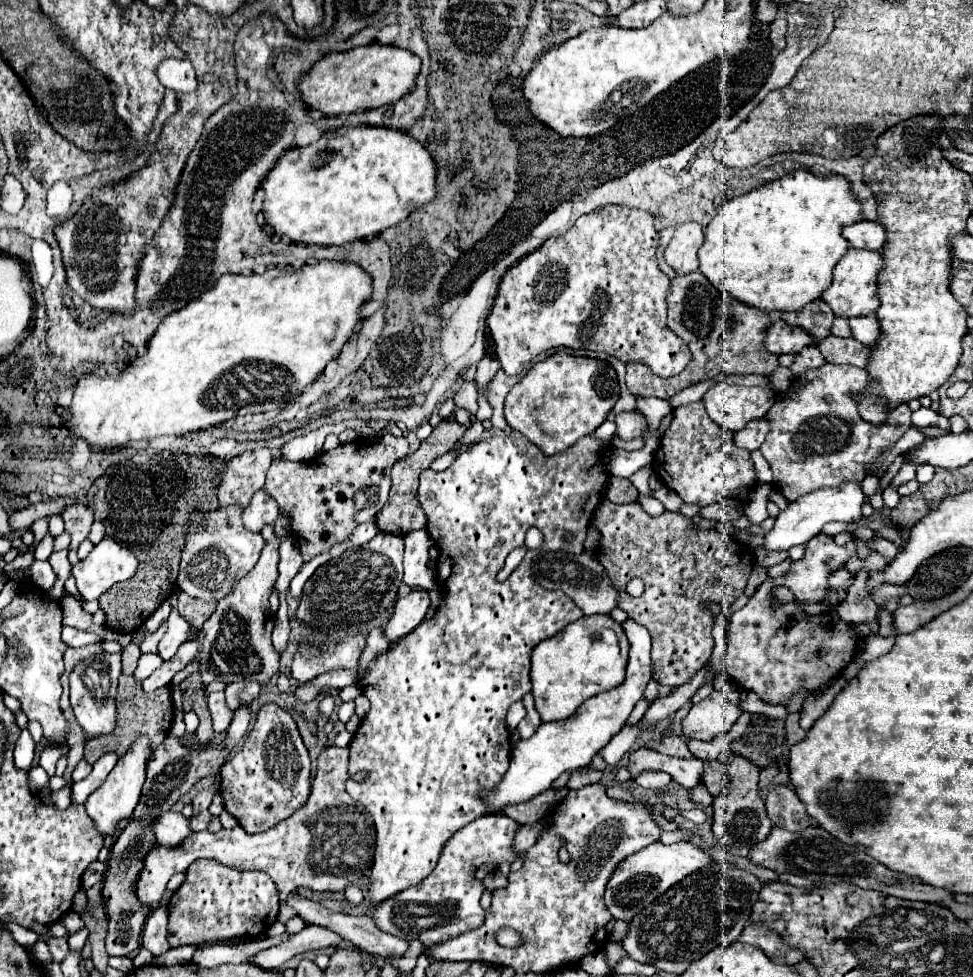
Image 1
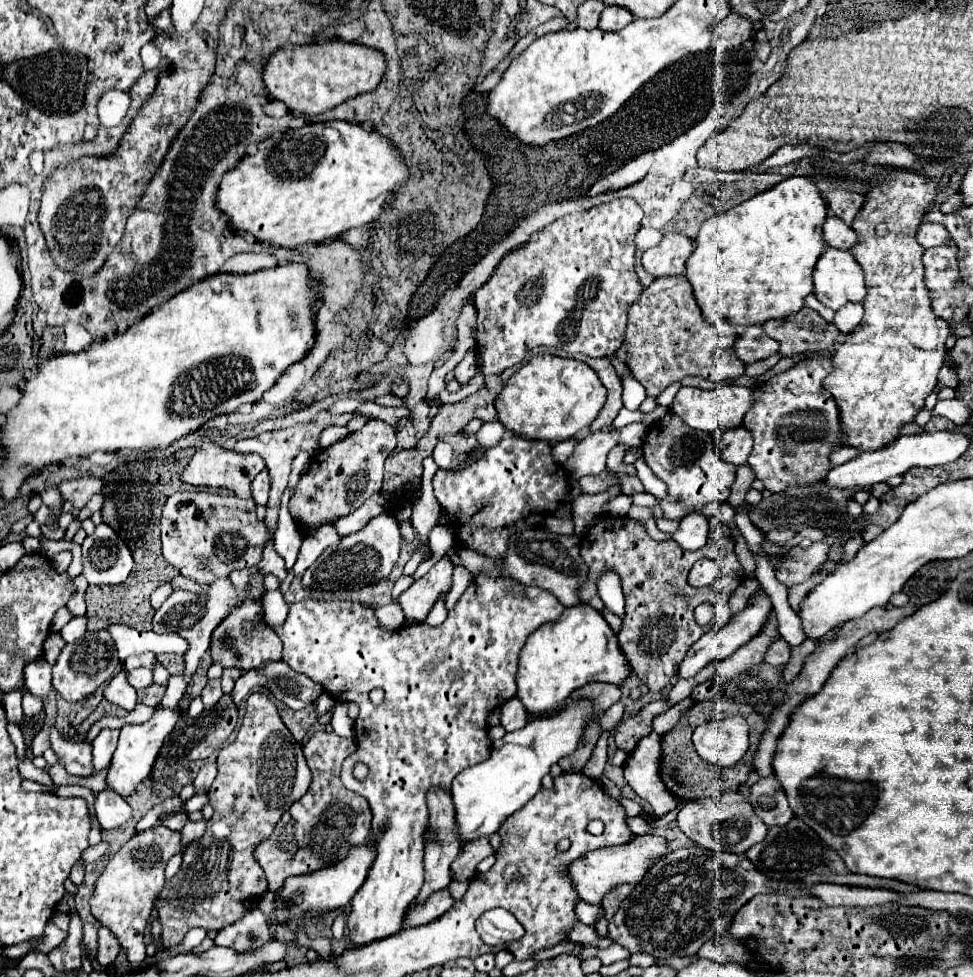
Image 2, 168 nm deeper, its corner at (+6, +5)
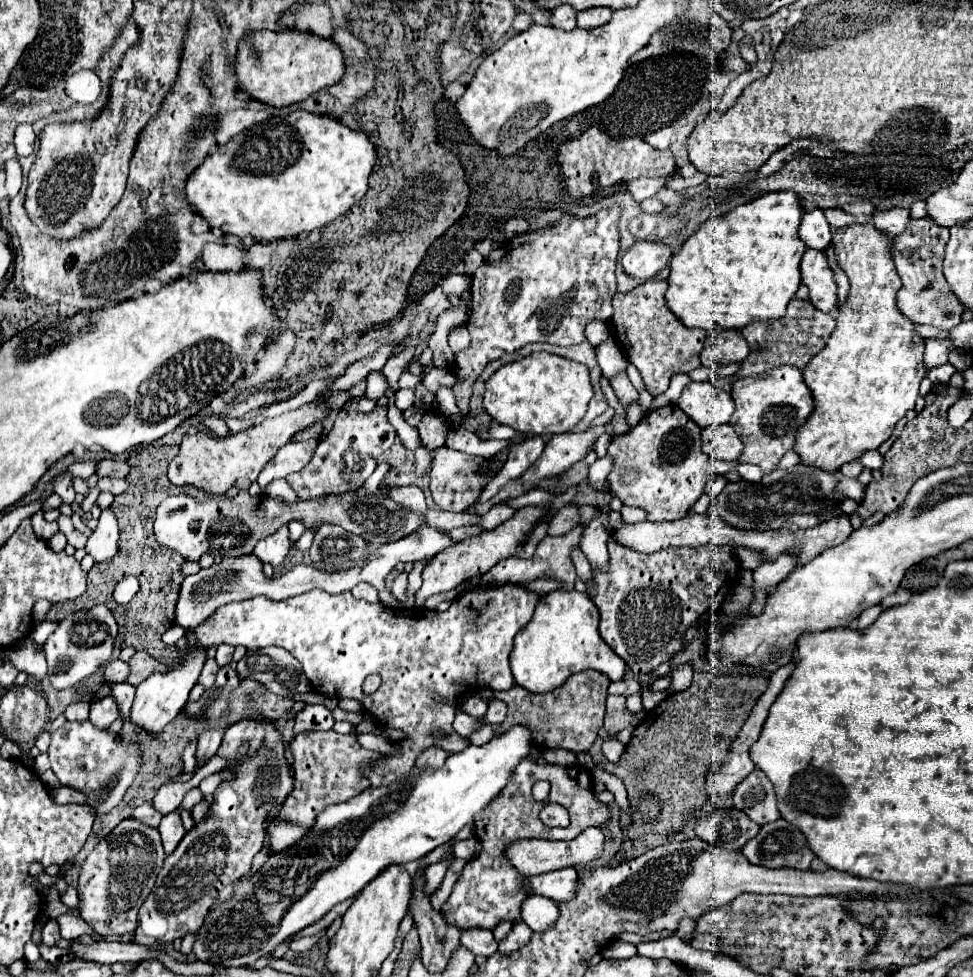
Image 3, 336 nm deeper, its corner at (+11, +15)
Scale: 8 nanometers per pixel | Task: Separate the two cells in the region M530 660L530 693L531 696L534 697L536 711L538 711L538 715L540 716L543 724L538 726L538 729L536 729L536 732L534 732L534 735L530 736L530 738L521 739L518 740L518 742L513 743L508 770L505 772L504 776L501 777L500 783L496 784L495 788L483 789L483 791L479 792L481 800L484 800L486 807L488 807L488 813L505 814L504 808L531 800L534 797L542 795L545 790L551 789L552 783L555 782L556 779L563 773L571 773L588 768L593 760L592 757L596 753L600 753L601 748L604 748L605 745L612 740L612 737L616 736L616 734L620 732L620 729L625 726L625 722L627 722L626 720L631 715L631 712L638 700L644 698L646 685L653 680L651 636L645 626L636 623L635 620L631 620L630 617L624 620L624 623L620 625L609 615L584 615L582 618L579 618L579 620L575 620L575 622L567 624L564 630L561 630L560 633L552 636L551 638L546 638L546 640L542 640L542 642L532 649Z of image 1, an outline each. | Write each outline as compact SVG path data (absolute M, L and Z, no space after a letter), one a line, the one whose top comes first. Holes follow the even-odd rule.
M584 615L536 645L530 654L530 693L542 723L566 720L588 698L620 686L629 648L624 629L609 615Z
M630 617L621 625L628 637L629 657L625 678L616 688L611 688L585 700L573 716L557 722L540 724L530 738L513 743L508 770L495 788L479 792L488 813L505 814L504 808L526 802L552 788L552 783L563 773L584 770L592 757L616 736L638 702L644 698L646 685L652 679L651 636L648 629Z

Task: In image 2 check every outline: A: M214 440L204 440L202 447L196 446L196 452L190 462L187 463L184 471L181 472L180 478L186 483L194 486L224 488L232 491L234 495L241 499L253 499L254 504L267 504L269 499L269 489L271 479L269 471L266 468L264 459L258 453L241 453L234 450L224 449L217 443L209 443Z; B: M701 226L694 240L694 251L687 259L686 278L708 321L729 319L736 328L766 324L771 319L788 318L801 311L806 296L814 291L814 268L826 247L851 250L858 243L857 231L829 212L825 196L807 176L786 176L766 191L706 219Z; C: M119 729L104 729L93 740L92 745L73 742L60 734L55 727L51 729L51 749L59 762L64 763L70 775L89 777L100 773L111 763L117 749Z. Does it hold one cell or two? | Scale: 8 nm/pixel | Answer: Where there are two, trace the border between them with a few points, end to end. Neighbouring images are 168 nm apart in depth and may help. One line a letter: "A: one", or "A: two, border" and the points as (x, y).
A: two, border (265, 467), (249, 485), (251, 497)
B: two, border (830, 213), (822, 226), (823, 238), (829, 246)
C: two, border (91, 745), (91, 760), (91, 774)

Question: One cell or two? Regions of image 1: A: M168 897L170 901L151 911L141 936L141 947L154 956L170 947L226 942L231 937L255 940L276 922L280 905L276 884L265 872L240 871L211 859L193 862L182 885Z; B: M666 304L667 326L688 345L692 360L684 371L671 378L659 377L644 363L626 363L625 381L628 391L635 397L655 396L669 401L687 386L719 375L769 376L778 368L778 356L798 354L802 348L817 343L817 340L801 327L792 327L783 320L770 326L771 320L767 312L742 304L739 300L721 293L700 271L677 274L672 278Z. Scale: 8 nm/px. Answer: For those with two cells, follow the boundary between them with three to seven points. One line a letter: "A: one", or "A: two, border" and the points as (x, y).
A: two, border (166, 903), (168, 913), (167, 939), (171, 946)
B: two, border (769, 325), (765, 332), (763, 347), (767, 351), (778, 355)

